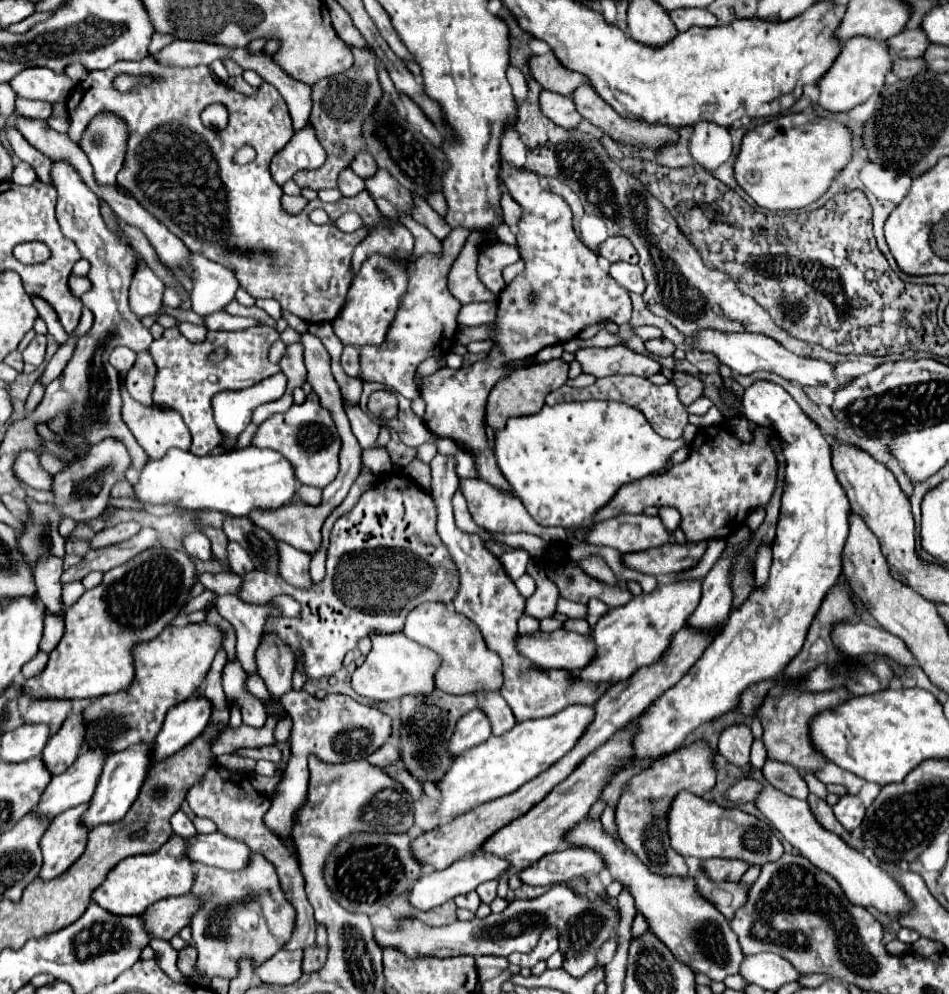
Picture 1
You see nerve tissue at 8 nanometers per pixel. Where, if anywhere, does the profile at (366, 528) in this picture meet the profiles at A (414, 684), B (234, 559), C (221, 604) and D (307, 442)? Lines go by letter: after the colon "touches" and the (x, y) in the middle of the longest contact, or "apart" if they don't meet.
A: touches (384, 632)
B: touches (247, 572)
C: touches (250, 603)
D: apart

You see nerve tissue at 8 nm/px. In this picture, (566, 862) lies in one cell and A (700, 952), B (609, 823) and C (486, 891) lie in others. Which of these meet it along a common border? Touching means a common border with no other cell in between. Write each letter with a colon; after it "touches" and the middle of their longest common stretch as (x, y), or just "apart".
A: touches (593, 849)
B: apart
C: apart

